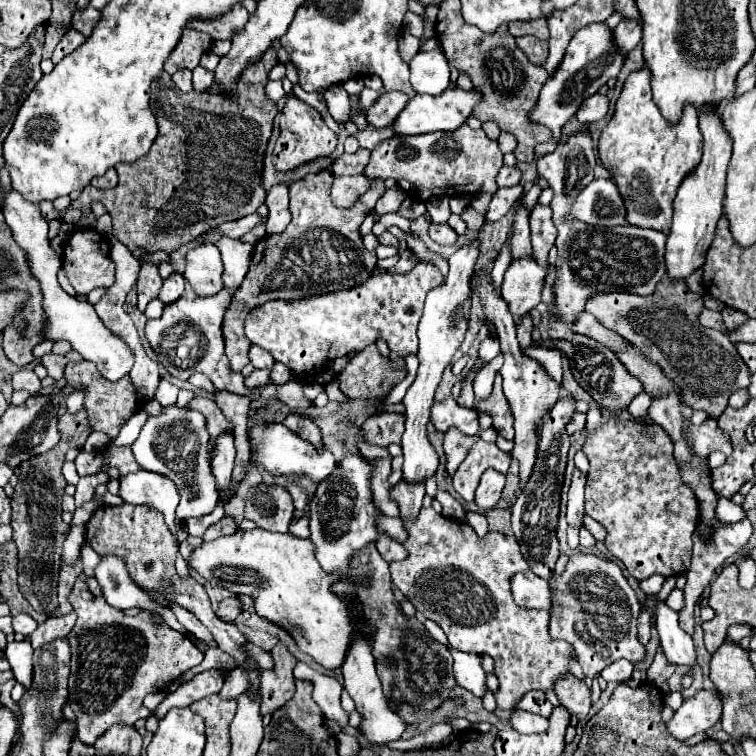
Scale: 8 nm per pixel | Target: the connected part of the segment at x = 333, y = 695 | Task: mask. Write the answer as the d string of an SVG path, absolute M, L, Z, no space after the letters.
M297 663L295 666L295 678L301 680L311 680L315 690L313 690L313 700L319 704L319 708L323 710L325 718L333 718L337 720L337 724L341 726L341 730L345 730L349 726L349 714L341 708L341 692L343 686L337 678L333 676L325 676L317 670L313 670L311 666L304 663Z

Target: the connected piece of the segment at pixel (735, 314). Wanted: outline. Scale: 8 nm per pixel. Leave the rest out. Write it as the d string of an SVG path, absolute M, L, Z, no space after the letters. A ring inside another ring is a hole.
M725 308L721 314L723 314L723 320L725 320L725 326L727 326L727 328L739 326L739 322L745 322L745 318L747 318L743 312L733 310L733 308Z

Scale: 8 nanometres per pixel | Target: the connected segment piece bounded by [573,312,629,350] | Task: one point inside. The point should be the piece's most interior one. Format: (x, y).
(585, 324)

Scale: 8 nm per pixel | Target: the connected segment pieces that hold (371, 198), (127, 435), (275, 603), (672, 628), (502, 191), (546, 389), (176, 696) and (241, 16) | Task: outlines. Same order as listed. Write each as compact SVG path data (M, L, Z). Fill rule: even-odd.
M359 150L353 156L337 158L329 168L319 170L315 174L307 174L301 180L291 182L291 204L289 210L293 214L291 224L281 234L267 234L253 246L251 266L241 286L231 298L231 304L225 310L223 318L223 338L225 338L225 354L231 362L233 370L241 370L247 362L249 340L243 332L243 320L251 306L259 306L267 300L277 298L303 298L307 294L323 294L325 290L343 290L365 282L373 274L375 254L363 248L359 226L365 220L377 200L385 194L385 184L371 180L371 190L359 198L359 202L347 210L335 208L329 198L329 188L335 176L341 174L363 174L367 166L369 152Z
M139 410L139 412L137 412L137 414L121 428L119 436L113 440L113 446L119 446L119 444L131 444L131 442L139 436L141 428L145 426L145 422L147 422L147 412L145 412L145 410Z
M237 530L233 536L221 536L213 542L203 542L191 552L189 566L211 586L227 588L229 592L245 592L255 598L255 610L259 616L281 624L291 636L297 640L299 648L311 654L317 662L327 668L335 668L343 664L345 652L351 642L353 624L351 610L331 592L331 584L337 580L337 574L325 574L319 566L313 550L313 542L309 538L299 538L293 534L271 534L267 530Z
M661 602L657 606L657 632L661 638L661 646L663 652L667 656L667 660L671 664L683 664L689 670L695 668L697 658L695 658L695 648L693 648L693 640L687 632L683 632L679 628L677 622L677 612L671 610L665 602Z
M517 184L517 186L511 186L511 188L499 188L497 194L493 196L491 204L489 204L485 220L495 222L495 220L503 218L513 208L513 204L517 204L523 198L523 194L525 194L523 184Z
M481 270L475 272L475 284L473 288L477 288L477 294L483 302L483 310L485 316L495 324L499 340L501 340L501 352L505 354L505 364L501 366L501 376L503 376L503 394L513 410L515 416L515 448L513 448L513 456L519 460L519 488L523 488L529 482L529 476L533 474L533 466L537 460L537 442L539 442L539 430L541 430L541 422L543 418L549 414L549 410L557 404L559 400L559 390L561 384L553 380L553 376L547 372L547 368L529 358L527 354L521 352L519 342L515 338L515 322L513 322L513 314L507 310L507 304L503 298L495 296L493 292L493 282L489 276L485 276Z
M211 668L205 670L197 676L193 676L189 682L183 682L181 688L177 688L175 692L171 692L157 708L157 712L153 712L157 718L163 718L167 714L169 708L173 706L191 706L195 700L199 700L201 696L211 696L217 694L223 686L223 676Z
M239 6L239 10L233 10L233 14L225 14L225 18L217 18L217 22L197 22L197 30L207 32L213 40L231 40L237 30L243 30L249 20L249 12Z

